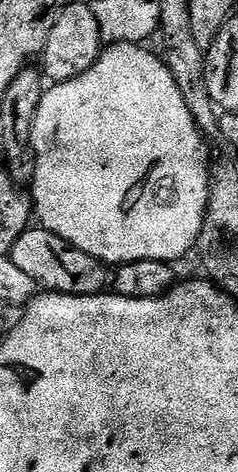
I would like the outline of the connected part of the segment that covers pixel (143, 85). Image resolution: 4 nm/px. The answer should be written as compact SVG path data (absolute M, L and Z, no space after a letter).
M115 44L106 46L100 57L79 77L71 81L53 83L44 92L42 103L35 113L33 127L33 147L35 171L31 184L31 198L35 208L35 219L42 228L57 234L63 241L75 249L82 250L104 265L120 265L135 261L159 261L170 265L176 264L195 244L203 229L205 210L209 204L209 173L211 158L206 136L197 127L187 109L187 101L183 101L183 93L179 93L179 85L175 85L175 77L167 69L164 58L160 54L152 55L146 48L138 44Z

